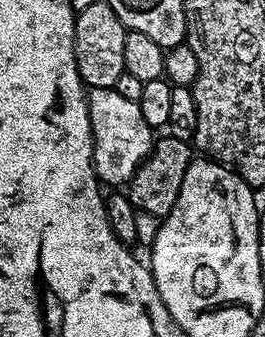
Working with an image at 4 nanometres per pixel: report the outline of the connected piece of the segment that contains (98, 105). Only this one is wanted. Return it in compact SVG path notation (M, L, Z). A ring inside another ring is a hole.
M114 87L89 88L86 92L86 104L88 121L92 127L92 161L99 184L106 186L107 183L110 189L121 188L129 184L136 169L140 169L140 165L154 147L155 128L150 127L148 121L144 121L140 105L136 101L126 100L121 93L116 93Z

